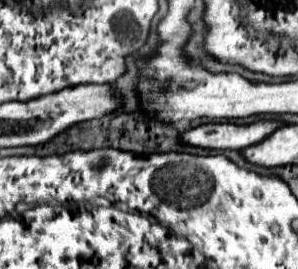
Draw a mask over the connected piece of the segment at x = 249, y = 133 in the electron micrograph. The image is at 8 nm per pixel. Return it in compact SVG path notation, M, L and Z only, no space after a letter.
M255 122L249 126L237 124L203 124L185 130L179 140L187 146L197 146L205 150L243 150L263 138L267 138L281 122Z

